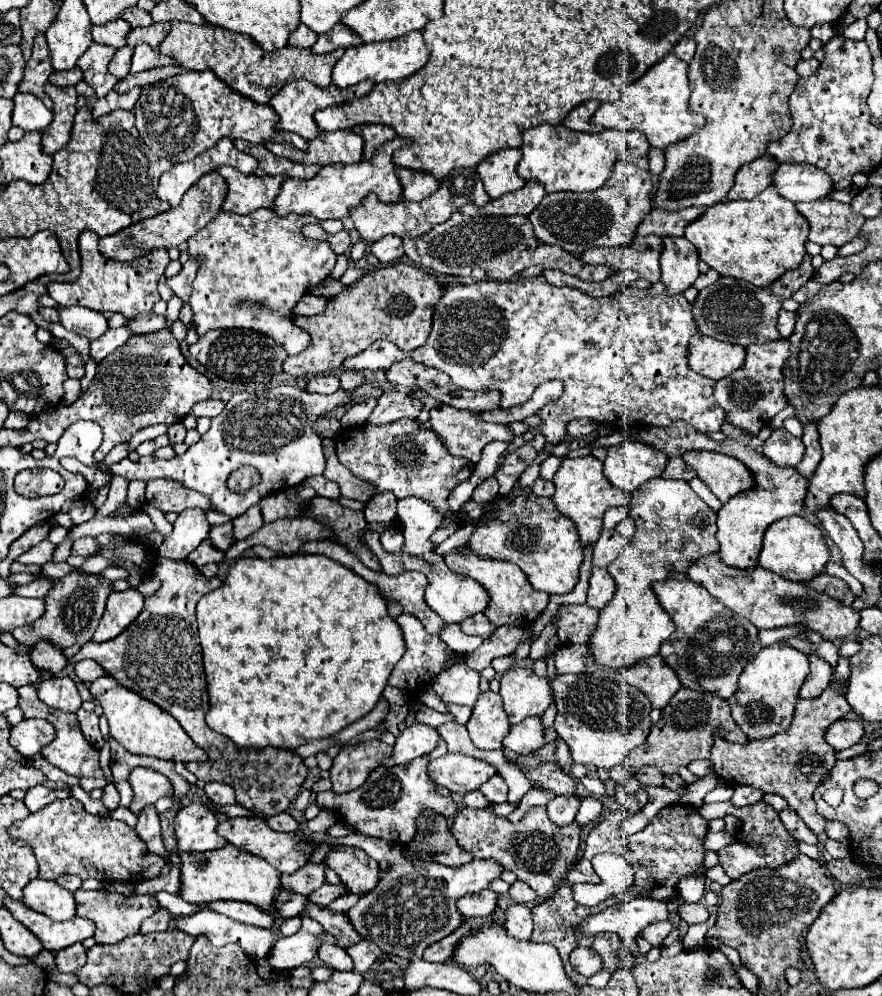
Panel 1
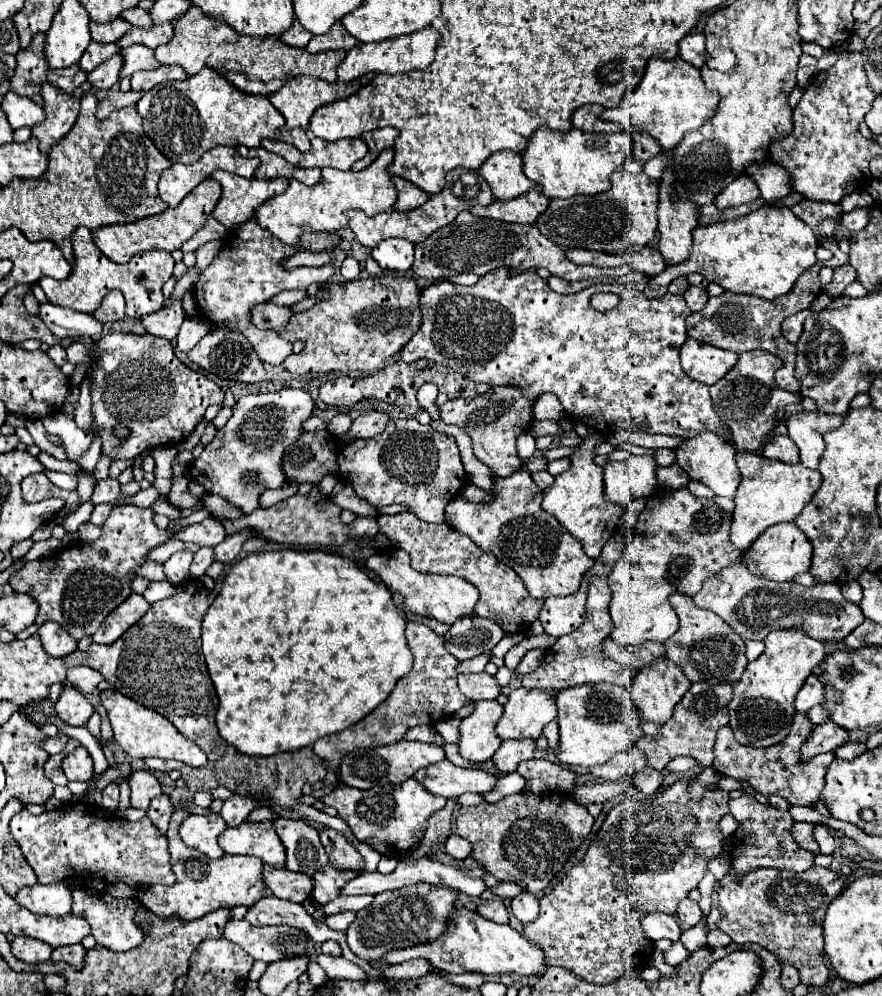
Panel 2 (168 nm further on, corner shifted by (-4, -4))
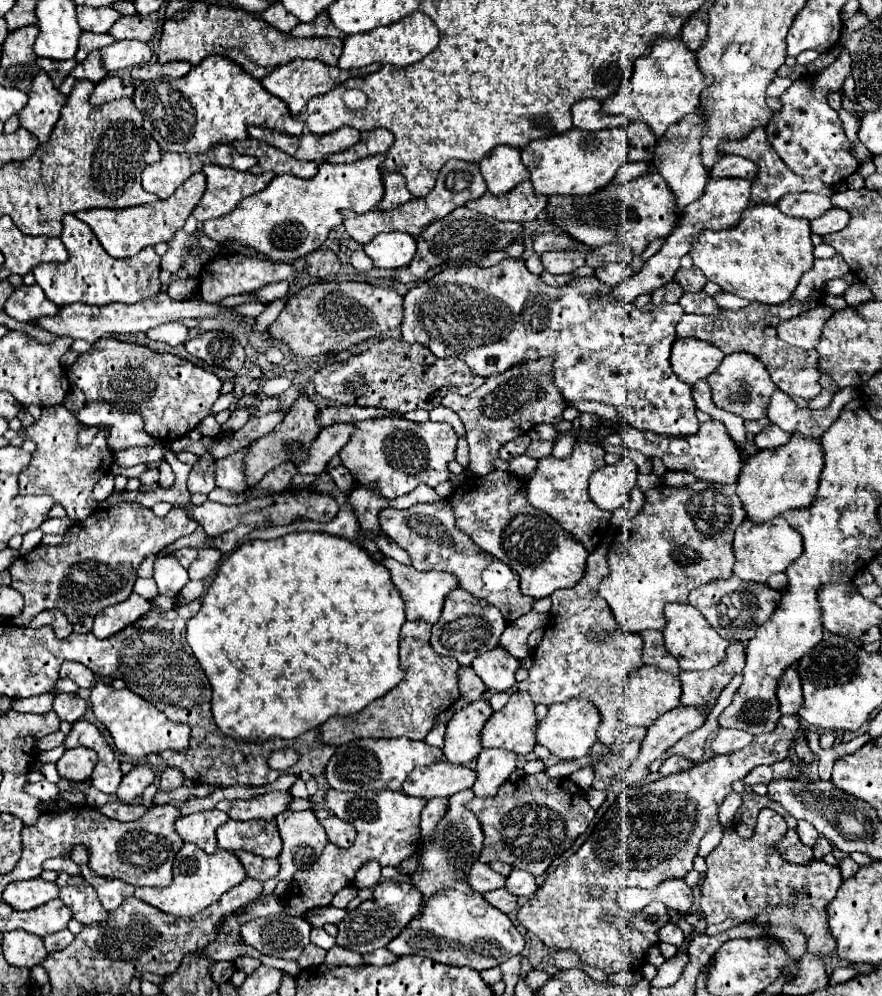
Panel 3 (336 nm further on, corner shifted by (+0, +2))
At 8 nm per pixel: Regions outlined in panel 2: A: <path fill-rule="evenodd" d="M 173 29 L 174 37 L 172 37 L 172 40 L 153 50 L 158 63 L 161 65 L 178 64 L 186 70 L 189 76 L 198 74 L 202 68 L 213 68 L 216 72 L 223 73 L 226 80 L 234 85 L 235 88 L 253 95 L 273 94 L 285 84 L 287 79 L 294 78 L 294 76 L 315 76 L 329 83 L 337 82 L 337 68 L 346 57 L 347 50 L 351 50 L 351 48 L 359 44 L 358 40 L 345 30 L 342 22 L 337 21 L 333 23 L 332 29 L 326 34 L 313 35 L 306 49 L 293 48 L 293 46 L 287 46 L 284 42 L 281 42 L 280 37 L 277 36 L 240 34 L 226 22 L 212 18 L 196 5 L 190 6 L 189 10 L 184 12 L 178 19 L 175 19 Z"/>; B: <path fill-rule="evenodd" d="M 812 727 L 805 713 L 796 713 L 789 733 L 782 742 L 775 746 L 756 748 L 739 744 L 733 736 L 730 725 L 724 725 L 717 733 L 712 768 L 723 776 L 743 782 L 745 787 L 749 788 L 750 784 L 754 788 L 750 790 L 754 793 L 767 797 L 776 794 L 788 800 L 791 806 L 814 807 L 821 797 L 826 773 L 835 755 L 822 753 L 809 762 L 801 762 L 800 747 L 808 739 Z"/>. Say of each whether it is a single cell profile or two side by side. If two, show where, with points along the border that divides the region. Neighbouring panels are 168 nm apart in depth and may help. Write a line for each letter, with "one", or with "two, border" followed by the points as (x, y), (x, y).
A: two, border (305, 49), (310, 52), (328, 49), (346, 51)
B: one

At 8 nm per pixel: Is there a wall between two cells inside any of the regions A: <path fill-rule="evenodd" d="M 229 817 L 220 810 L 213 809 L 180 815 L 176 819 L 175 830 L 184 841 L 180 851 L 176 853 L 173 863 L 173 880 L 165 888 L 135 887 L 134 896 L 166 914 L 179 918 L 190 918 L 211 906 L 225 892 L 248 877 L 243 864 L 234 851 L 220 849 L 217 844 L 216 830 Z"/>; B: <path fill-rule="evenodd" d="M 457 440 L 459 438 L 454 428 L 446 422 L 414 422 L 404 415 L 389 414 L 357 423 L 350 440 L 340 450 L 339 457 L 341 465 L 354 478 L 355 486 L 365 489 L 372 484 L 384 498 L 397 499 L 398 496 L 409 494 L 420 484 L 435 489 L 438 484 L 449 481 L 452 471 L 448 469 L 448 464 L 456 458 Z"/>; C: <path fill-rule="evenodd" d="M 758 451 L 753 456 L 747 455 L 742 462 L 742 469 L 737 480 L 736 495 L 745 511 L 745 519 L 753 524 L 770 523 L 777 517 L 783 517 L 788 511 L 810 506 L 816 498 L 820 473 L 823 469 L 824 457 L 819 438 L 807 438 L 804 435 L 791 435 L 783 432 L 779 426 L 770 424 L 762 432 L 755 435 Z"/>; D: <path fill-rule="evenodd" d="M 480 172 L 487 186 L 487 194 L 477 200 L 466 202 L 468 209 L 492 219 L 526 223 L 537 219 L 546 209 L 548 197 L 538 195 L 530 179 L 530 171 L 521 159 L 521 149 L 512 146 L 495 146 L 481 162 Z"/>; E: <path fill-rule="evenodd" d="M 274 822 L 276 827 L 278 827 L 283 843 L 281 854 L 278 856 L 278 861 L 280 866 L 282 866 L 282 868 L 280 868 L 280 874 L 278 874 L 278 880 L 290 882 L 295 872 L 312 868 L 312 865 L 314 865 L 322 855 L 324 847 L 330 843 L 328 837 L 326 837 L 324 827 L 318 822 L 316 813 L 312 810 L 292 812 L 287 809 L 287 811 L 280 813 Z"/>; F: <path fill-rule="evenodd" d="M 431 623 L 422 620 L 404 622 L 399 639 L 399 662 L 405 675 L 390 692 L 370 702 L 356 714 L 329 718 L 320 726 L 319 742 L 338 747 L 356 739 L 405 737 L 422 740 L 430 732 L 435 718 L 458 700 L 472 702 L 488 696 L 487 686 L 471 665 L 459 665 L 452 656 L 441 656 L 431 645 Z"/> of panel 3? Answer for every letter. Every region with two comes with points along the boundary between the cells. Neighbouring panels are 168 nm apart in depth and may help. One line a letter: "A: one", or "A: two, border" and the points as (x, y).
A: two, border (184, 843), (191, 842), (198, 845), (207, 853), (212, 853), (218, 846)
B: one
C: two, border (791, 435), (783, 445), (759, 450)
D: two, border (528, 179), (518, 183), (504, 193), (487, 193)
E: one
F: two, border (459, 665), (456, 670), (456, 685), (459, 697)

